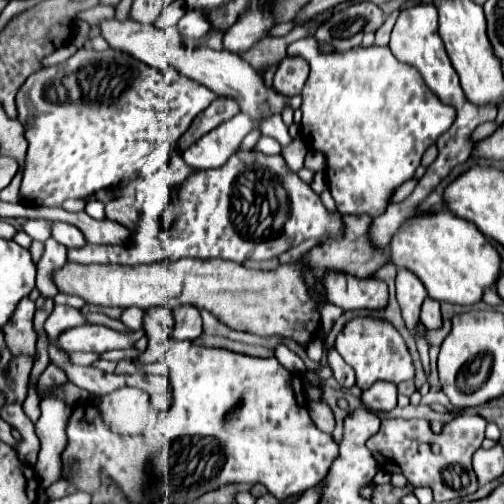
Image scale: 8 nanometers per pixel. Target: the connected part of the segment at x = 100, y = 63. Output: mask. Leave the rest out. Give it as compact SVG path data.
M82 47L66 63L32 73L16 95L18 121L24 125L24 137L28 141L20 187L22 201L30 205L62 207L66 199L86 199L100 189L128 183L136 177L146 157L152 153L152 147L162 145L162 154L169 154L192 119L214 99L216 95L212 91L198 91L198 83L178 71L154 69L112 47L104 51Z

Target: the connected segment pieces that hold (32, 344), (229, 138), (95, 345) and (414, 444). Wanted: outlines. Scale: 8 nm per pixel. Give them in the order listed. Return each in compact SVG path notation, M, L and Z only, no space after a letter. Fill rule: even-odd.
M24 297L20 299L12 319L2 329L6 335L6 345L10 347L12 355L18 353L36 355L36 331L32 329L34 313L36 313L34 301L30 297Z
M238 113L228 123L216 127L216 131L208 131L196 143L192 143L182 153L182 159L194 169L222 167L222 163L226 163L228 157L234 155L236 147L240 147L250 129L252 121L248 119L248 115Z
M84 323L78 327L72 327L64 331L56 339L56 347L70 353L76 351L92 351L92 353L104 353L110 349L128 349L134 345L134 341L145 336L143 328L134 333L118 333L114 329L108 329L104 325L92 325Z
M474 415L452 419L440 433L434 433L426 419L384 419L380 431L368 439L366 447L382 471L402 473L414 487L430 487L434 501L450 501L478 489L470 459L484 441L484 429L484 417Z

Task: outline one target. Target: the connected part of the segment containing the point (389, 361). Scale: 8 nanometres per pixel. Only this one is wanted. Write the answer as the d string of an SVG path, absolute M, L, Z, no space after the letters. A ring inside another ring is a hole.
M378 317L350 319L336 337L336 349L342 355L342 359L354 369L356 385L360 389L368 389L376 381L400 383L406 379L414 379L416 371L414 371L412 355L404 343L402 335L398 333L398 329L386 319L378 319Z

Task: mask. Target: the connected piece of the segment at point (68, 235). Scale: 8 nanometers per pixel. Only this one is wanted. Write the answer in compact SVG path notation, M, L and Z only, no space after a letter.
M54 223L54 227L52 227L52 237L54 237L58 243L66 245L68 249L72 249L72 247L84 247L84 245L86 245L86 239L84 239L82 231L76 229L76 227L70 225L70 223Z

